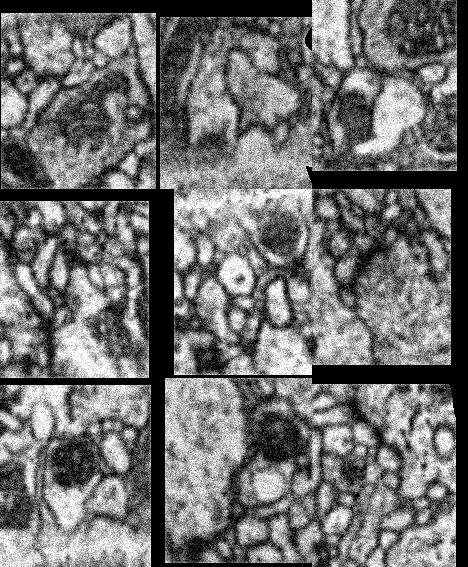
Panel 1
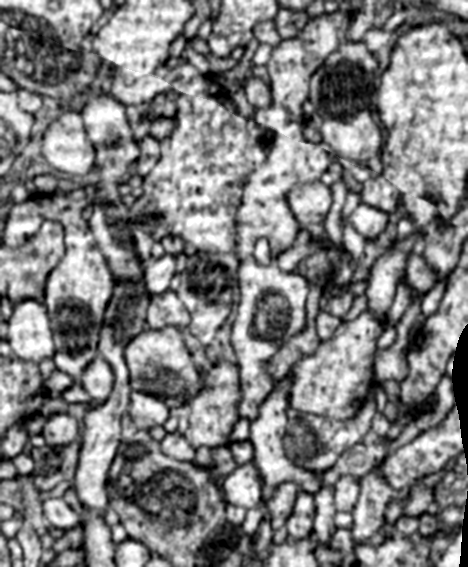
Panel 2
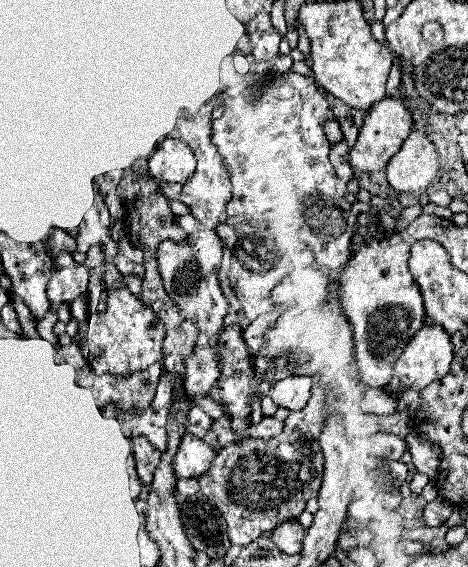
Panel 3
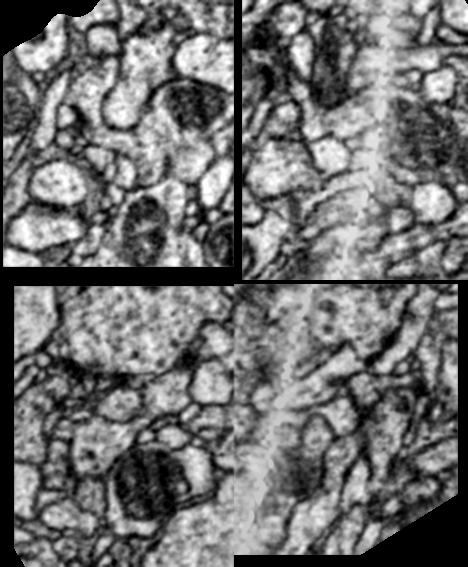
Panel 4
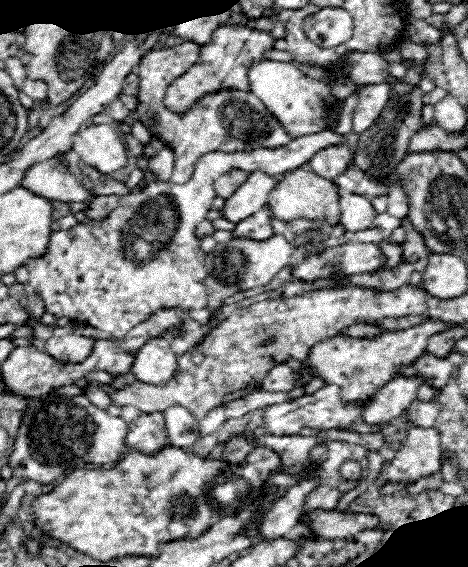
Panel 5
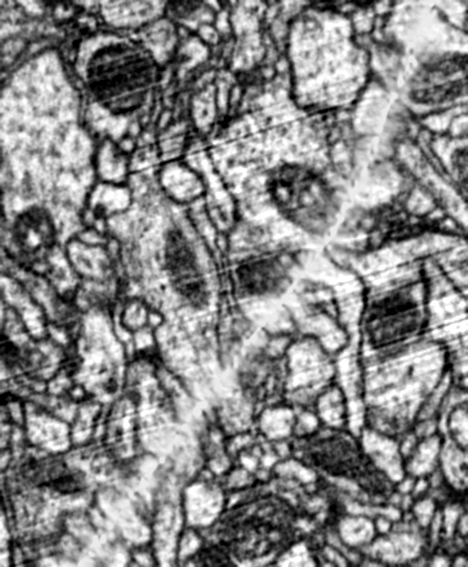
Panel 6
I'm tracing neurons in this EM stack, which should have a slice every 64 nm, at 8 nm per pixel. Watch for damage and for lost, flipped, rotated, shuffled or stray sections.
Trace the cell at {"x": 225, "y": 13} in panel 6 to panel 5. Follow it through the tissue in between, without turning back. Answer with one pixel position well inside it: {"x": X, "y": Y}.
{"x": 0, "y": 332}

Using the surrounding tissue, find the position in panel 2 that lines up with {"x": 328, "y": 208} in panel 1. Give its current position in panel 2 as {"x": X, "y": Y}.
{"x": 270, "y": 54}

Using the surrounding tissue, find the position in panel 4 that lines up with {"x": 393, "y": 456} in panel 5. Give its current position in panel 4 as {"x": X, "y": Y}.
{"x": 434, "y": 376}

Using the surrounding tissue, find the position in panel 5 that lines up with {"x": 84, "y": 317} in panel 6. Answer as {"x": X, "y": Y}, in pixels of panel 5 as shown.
{"x": 299, "y": 429}

